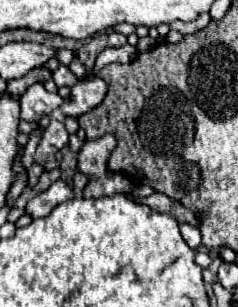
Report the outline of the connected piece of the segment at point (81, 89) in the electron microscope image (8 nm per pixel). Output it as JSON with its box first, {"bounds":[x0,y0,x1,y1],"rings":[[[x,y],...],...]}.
{"bounds":[61,77,107,117],"rings":[[[101,77],[79,81],[71,87],[71,95],[61,105],[61,111],[63,111],[63,115],[81,117],[89,109],[97,107],[105,95],[107,95],[107,83]]]}

